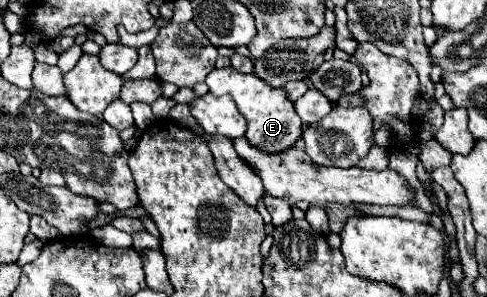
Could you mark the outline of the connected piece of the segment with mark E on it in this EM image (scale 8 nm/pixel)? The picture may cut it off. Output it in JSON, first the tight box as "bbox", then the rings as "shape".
{"bbox":[207,67,301,153],"shape":[[[231,67],[225,69],[213,69],[207,75],[207,85],[211,95],[231,95],[237,103],[239,111],[245,115],[247,131],[245,137],[253,147],[259,147],[259,151],[267,153],[283,153],[287,147],[295,147],[295,143],[301,139],[301,119],[295,113],[293,103],[287,99],[283,87],[271,87],[263,83],[257,75],[245,75]]]}

